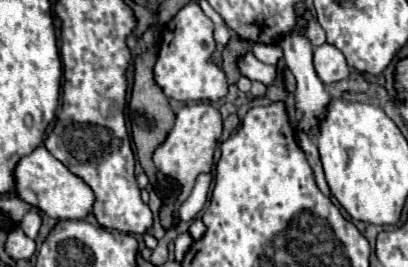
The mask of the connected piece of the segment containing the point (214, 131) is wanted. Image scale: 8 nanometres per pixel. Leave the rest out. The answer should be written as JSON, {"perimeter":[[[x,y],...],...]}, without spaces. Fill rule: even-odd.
{"perimeter":[[[204,102],[188,104],[176,114],[176,124],[170,130],[166,142],[154,152],[154,164],[160,172],[176,178],[182,184],[178,204],[182,204],[190,196],[196,176],[212,170],[212,158],[214,158],[214,150],[218,146],[220,134],[222,134],[222,116],[218,108],[214,108],[212,104],[204,104]]]}

